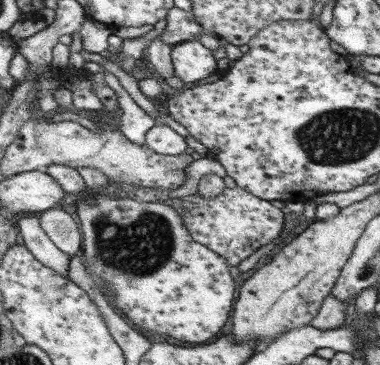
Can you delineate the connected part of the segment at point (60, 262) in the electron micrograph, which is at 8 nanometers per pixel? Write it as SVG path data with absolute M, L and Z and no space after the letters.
M31 214L20 216L16 221L24 238L24 246L27 246L45 266L68 278L72 256L63 252L49 239L41 226L40 218Z

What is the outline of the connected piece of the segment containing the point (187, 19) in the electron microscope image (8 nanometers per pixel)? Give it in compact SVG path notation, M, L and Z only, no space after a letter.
M175 6L167 14L166 25L162 33L154 38L160 38L171 45L179 44L183 41L198 38L200 34L207 33L205 28L199 24L193 11L181 10Z

